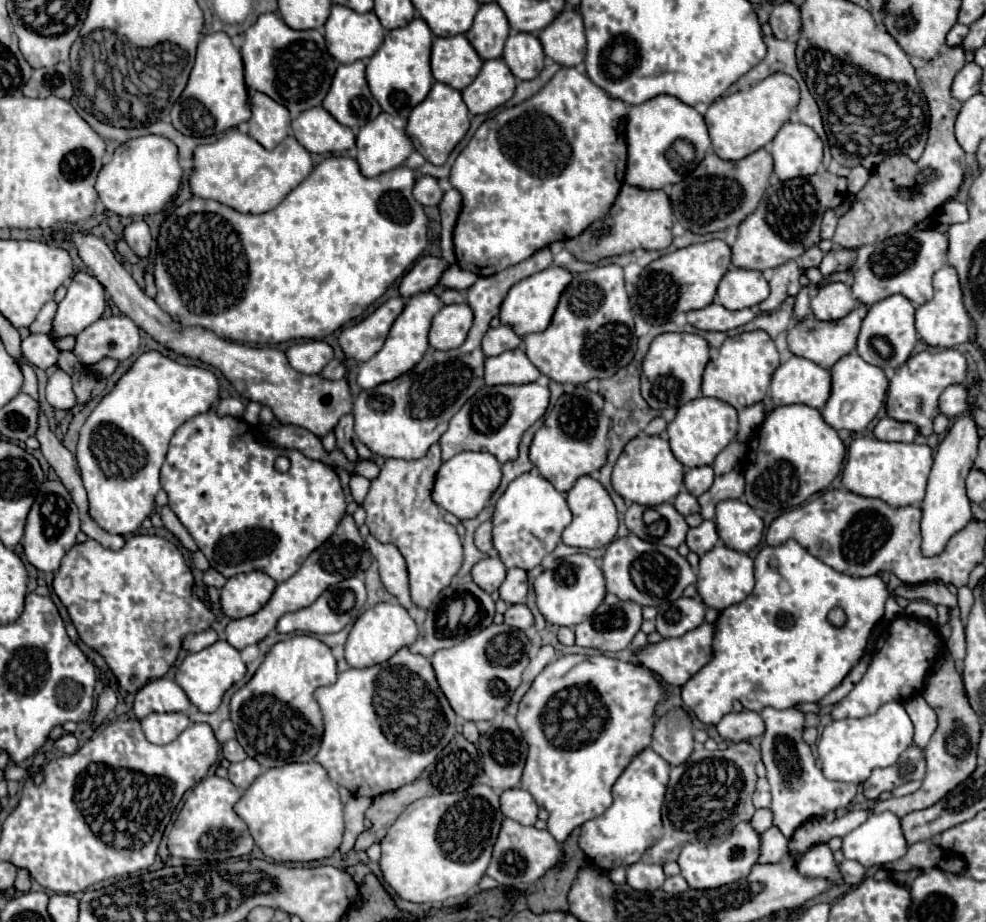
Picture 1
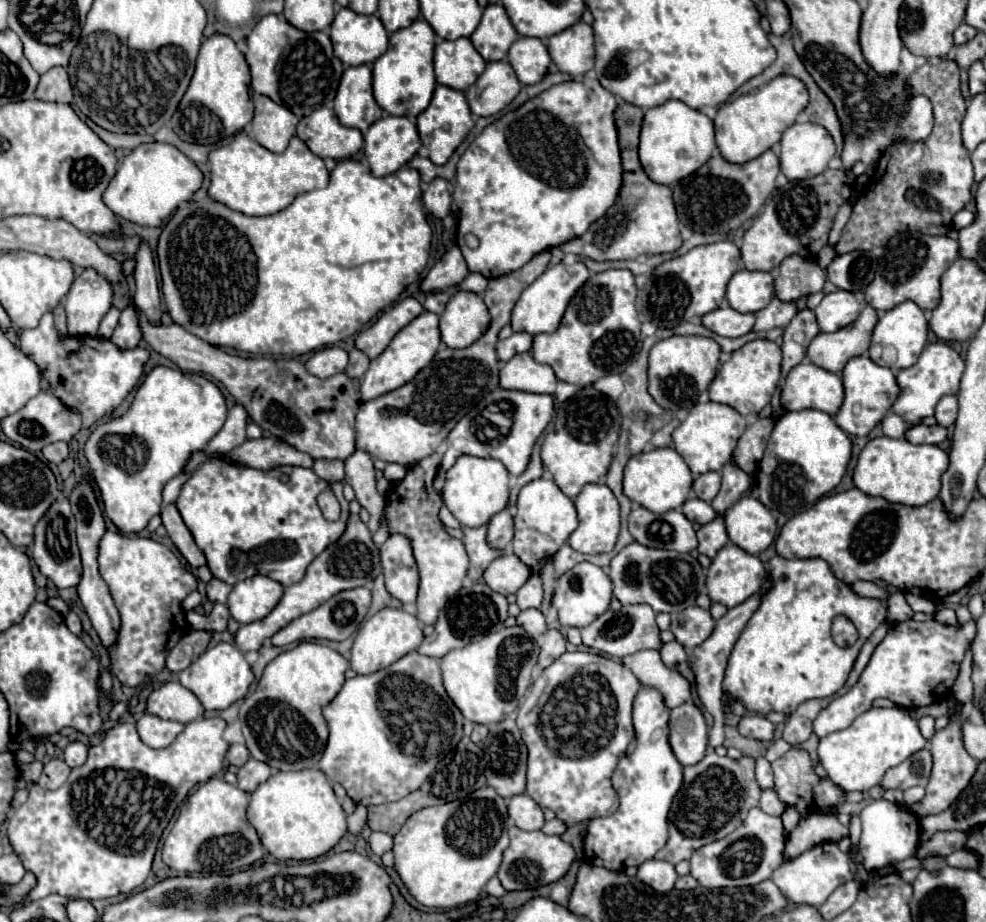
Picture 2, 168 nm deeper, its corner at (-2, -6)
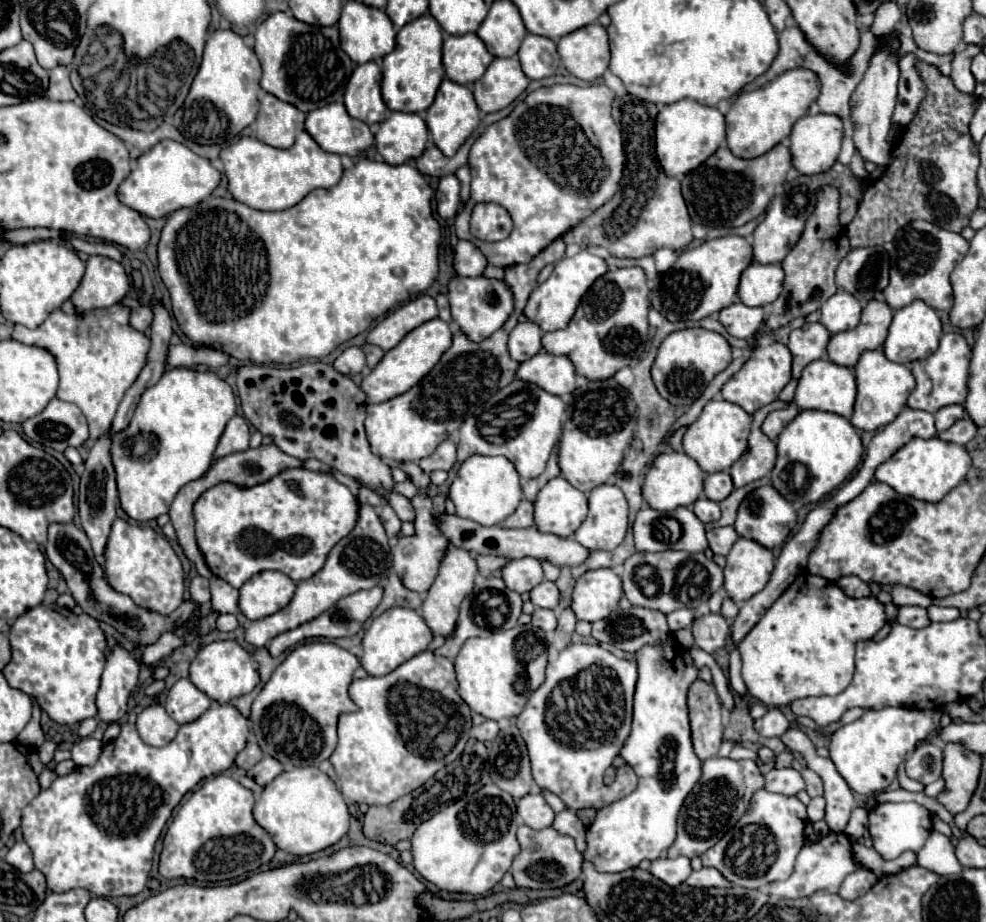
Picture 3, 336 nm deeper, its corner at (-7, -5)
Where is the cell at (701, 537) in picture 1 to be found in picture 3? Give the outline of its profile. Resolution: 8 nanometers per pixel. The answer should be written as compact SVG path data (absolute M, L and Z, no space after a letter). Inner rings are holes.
M715 525L713 529L707 531L707 539L709 539L709 547L715 555L727 555L733 547L733 543L737 541L737 531L733 527L719 527Z

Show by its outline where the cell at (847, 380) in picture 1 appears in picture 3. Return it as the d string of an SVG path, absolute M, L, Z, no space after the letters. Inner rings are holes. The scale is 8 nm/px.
M883 349L865 351L859 363L855 365L855 375L857 375L857 401L851 423L861 431L877 431L887 423L891 423L901 413L901 409L907 403L907 397L915 389L915 377L911 369L907 369L901 363L889 361Z

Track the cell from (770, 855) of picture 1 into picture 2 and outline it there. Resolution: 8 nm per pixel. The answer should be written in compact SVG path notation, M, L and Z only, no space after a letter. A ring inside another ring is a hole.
M786 808L784 814L782 814L782 824L784 824L784 834L790 834L796 824L800 822L800 814L794 810L794 808Z

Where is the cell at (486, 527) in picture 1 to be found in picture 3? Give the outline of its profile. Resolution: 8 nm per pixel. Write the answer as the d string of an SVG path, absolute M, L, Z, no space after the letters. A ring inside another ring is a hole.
M523 499L519 503L517 511L511 517L507 517L501 527L515 527L515 529L519 529L519 527L531 527L531 525L533 525L533 503Z

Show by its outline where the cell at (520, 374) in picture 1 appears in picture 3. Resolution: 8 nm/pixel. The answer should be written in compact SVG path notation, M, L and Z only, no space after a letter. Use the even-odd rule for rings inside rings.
M537 353L533 359L521 363L517 371L519 379L537 383L541 389L553 395L565 395L575 391L575 367L565 355Z

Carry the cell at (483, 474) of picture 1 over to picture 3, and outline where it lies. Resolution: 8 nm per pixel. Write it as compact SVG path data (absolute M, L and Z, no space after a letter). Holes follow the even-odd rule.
M471 455L461 463L459 473L451 483L449 497L455 503L457 515L473 519L481 525L497 525L517 509L517 503L523 499L523 491L519 483L519 473L507 457Z

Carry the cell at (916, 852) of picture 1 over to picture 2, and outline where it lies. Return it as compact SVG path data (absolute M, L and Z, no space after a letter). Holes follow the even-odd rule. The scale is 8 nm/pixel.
M936 832L936 836L932 836L930 840L922 842L916 858L924 860L930 856L938 856L938 858L948 858L952 852L962 850L966 844L968 834L966 832Z

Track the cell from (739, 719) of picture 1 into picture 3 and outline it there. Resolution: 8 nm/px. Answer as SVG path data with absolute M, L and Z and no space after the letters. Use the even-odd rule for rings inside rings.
M769 709L767 715L755 721L755 729L763 737L781 737L789 729L789 719L783 715L781 709Z

